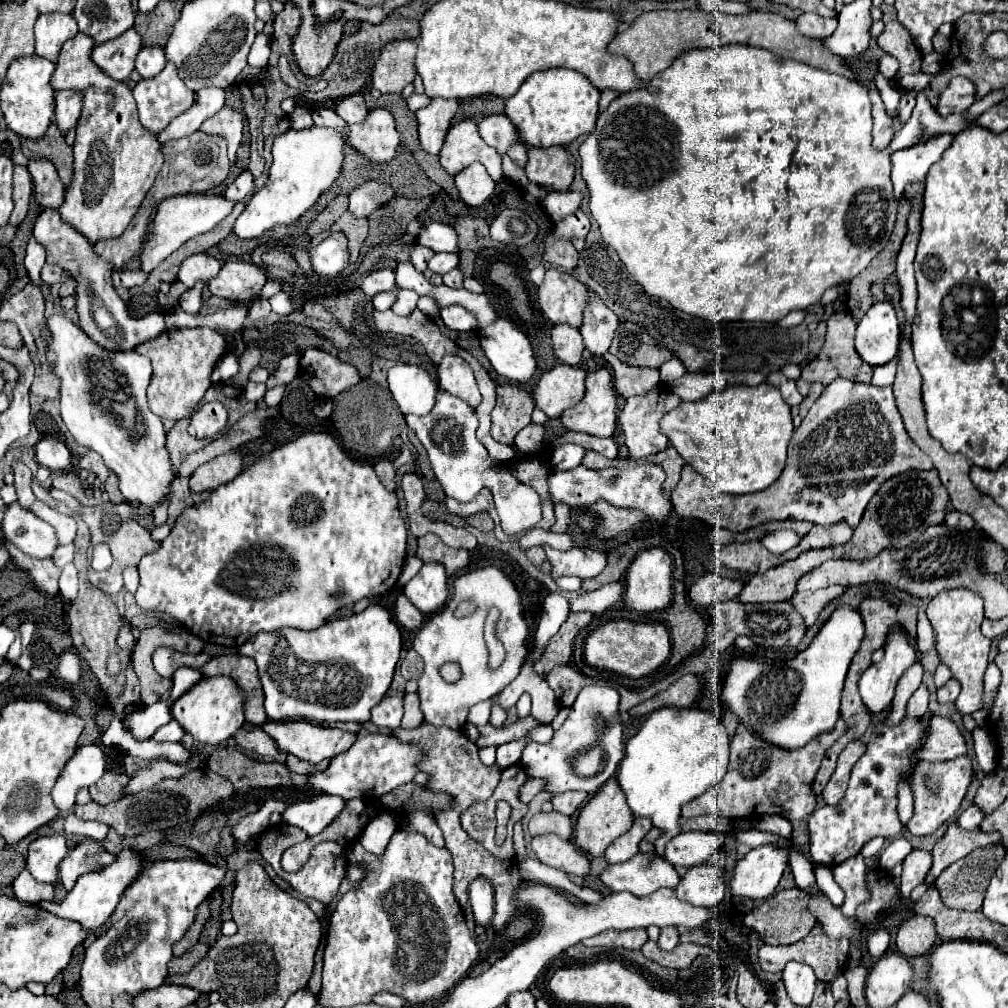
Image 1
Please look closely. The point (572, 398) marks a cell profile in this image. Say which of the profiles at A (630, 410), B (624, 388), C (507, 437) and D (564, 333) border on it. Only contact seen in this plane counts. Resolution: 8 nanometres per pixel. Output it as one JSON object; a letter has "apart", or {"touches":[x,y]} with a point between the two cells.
{"A":"apart","B":"apart","C":{"touches":[533,400]},"D":{"touches":[568,364]}}

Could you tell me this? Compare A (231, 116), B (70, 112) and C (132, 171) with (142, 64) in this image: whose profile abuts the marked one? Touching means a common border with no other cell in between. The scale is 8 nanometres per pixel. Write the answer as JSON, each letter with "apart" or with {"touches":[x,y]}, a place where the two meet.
{"A":"apart","B":"apart","C":"apart"}

